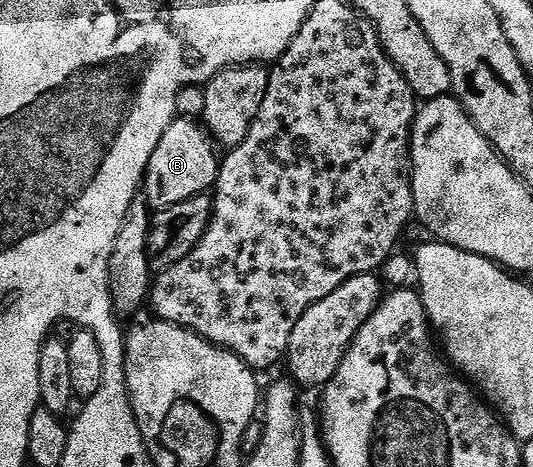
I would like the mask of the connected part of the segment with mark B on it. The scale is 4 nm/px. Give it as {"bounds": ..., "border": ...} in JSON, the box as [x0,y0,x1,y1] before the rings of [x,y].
{"bounds":[143,117,219,208],"border":[[[180,117],[174,119],[171,126],[163,133],[163,137],[159,137],[159,145],[155,145],[155,153],[151,153],[151,161],[145,170],[143,197],[150,208],[174,207],[191,197],[206,194],[217,181],[219,154],[217,155],[216,150],[218,151],[218,148],[209,138],[209,132],[200,122]]]}

